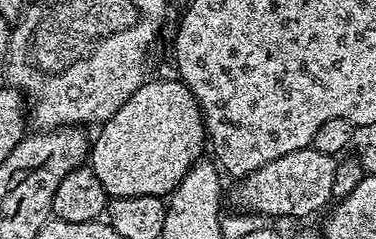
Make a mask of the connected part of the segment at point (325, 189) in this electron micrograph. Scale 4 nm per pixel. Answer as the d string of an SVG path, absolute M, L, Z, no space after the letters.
M311 148L278 156L278 160L258 168L258 172L250 172L233 185L236 186L232 190L232 202L236 205L233 207L237 211L265 215L272 220L308 218L320 209L323 211L333 201L337 163L333 155Z

